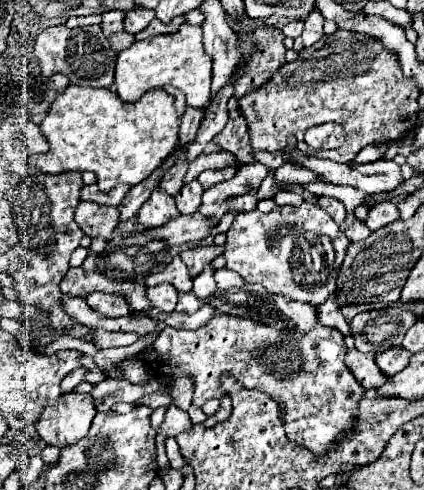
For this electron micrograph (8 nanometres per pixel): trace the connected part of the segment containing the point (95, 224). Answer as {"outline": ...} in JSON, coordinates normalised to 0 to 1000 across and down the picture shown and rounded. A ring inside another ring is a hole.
{"outline":[[[191,410],[177,427],[177,455],[196,467],[200,480],[229,488],[262,488],[267,467],[281,455],[281,431],[276,422],[233,418],[219,410]]]}

